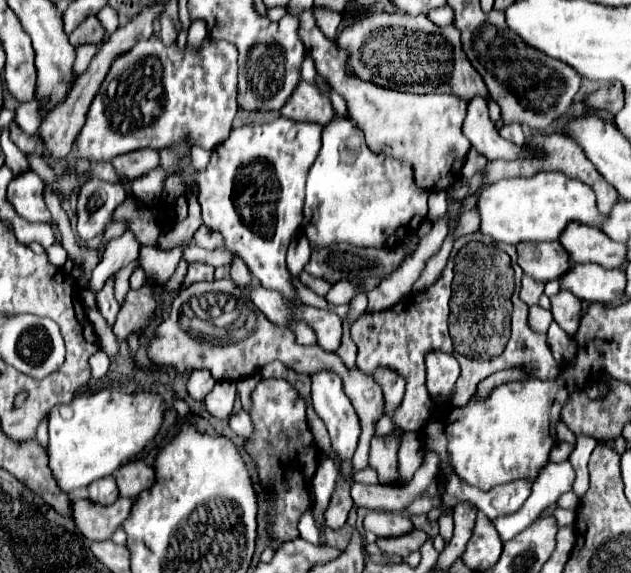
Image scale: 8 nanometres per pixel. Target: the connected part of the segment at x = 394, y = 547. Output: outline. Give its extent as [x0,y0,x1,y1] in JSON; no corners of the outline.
[377,529,427,557]

